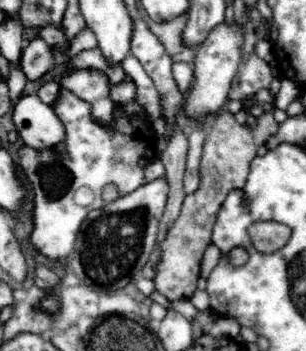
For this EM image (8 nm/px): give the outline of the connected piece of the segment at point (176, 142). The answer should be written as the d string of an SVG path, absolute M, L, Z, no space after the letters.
M175 128L167 148L159 156L159 160L163 162L163 166L167 170L165 180L169 184L169 196L167 196L165 212L163 212L161 222L159 222L159 236L157 236L157 240L163 240L167 228L179 216L179 210L181 210L181 204L183 204L183 198L185 198L185 192L183 192L185 156L187 156L187 138L185 138L185 134L179 128Z

